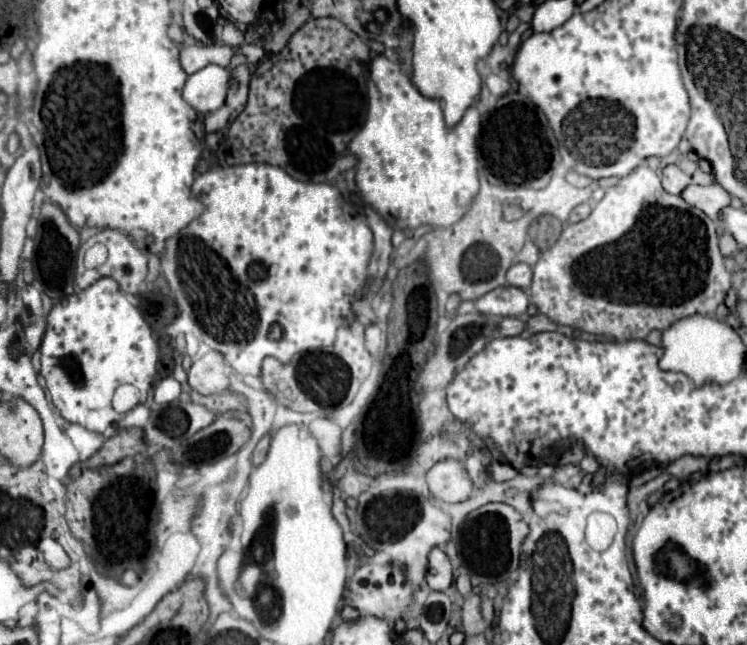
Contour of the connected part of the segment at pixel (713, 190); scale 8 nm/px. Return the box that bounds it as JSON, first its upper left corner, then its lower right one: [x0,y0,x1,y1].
[681,184,731,218]

